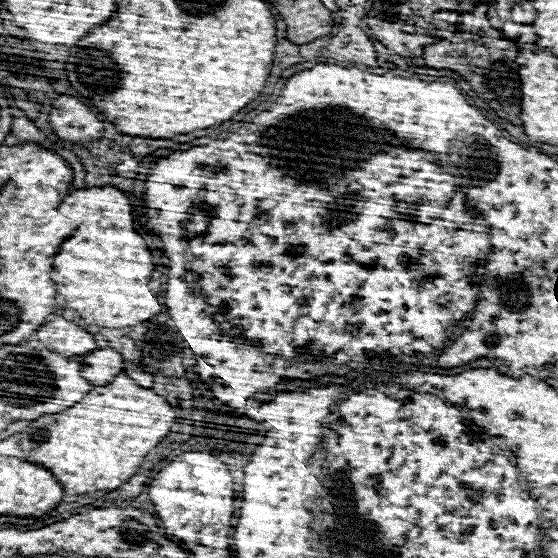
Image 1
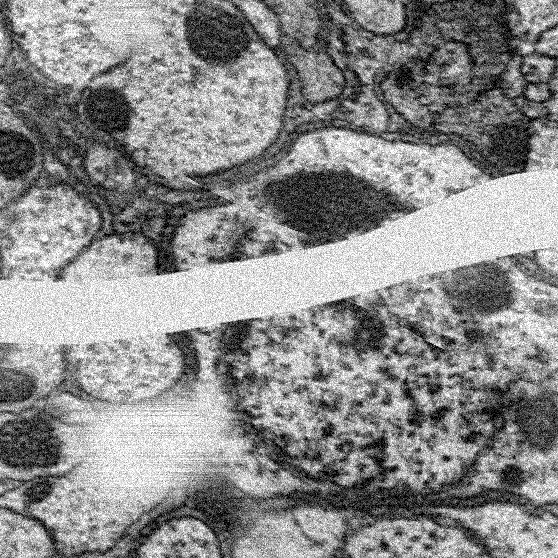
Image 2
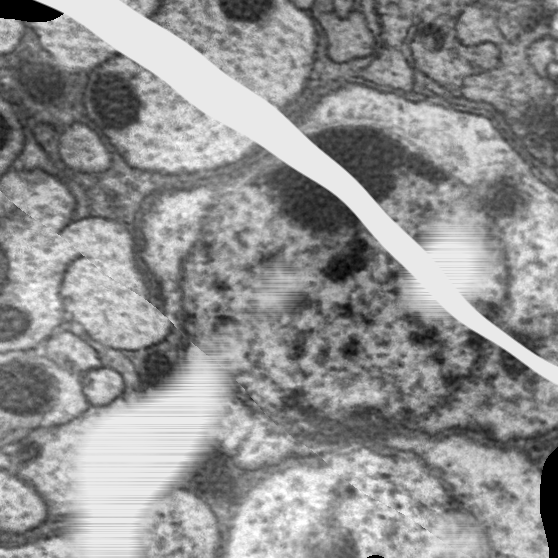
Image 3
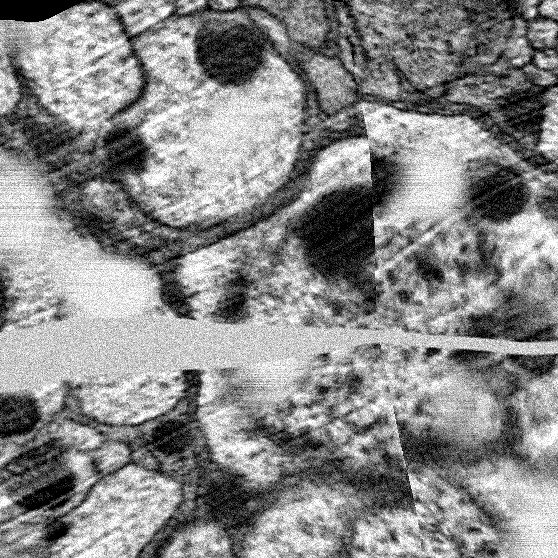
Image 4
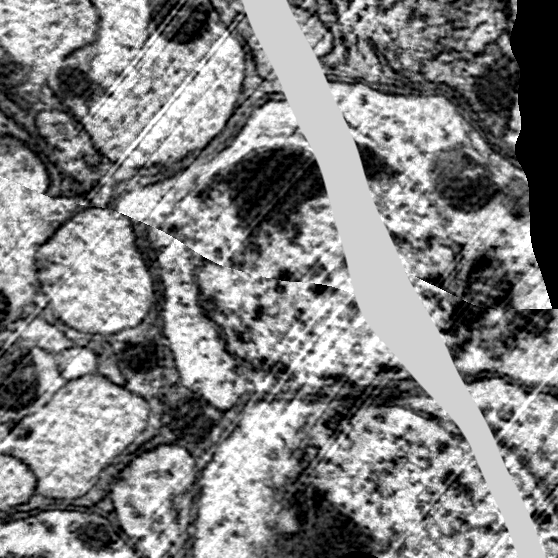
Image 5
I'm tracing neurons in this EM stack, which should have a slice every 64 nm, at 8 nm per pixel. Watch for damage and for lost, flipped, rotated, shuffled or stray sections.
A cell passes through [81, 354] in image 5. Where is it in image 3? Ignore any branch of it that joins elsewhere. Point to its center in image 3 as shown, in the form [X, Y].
[103, 386]

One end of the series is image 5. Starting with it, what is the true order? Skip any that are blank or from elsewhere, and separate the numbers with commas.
5, 4, 2, 1, 3

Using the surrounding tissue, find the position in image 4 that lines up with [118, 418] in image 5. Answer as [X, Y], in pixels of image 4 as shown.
[154, 496]

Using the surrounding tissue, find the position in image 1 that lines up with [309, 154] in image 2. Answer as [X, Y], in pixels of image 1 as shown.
[303, 96]

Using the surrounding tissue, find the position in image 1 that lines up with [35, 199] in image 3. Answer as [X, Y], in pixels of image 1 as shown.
[29, 176]

